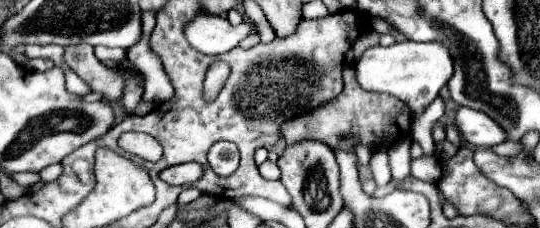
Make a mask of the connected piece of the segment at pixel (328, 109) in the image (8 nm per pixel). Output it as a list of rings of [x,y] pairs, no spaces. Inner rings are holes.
[[[369,30],[357,38],[357,42],[353,44],[353,48],[347,54],[347,64],[343,68],[343,92],[337,98],[333,98],[331,102],[325,102],[311,112],[305,112],[301,116],[287,120],[281,126],[281,134],[287,140],[287,144],[305,140],[305,138],[313,138],[313,140],[325,142],[331,148],[353,150],[355,144],[373,146],[381,138],[385,138],[389,144],[395,144],[399,138],[405,138],[409,134],[409,128],[411,128],[409,108],[405,104],[401,104],[401,100],[389,98],[389,94],[365,92],[355,80],[353,62],[361,56],[361,52],[365,52],[367,48],[377,46],[377,44],[379,44],[379,34],[375,30]]]

